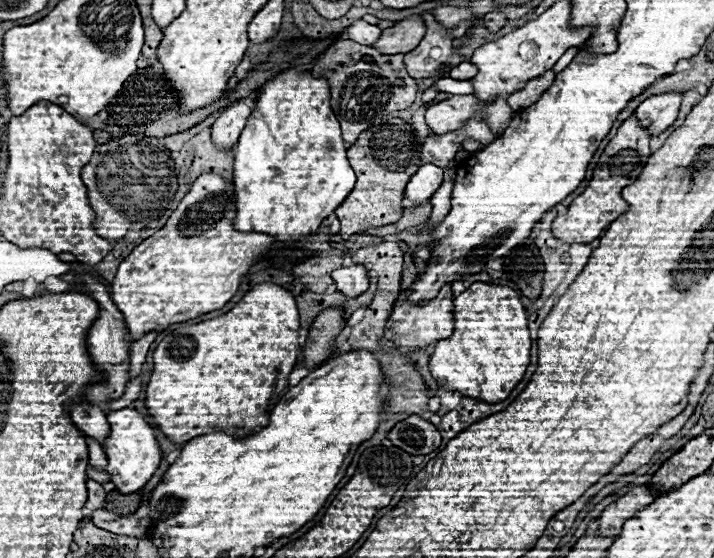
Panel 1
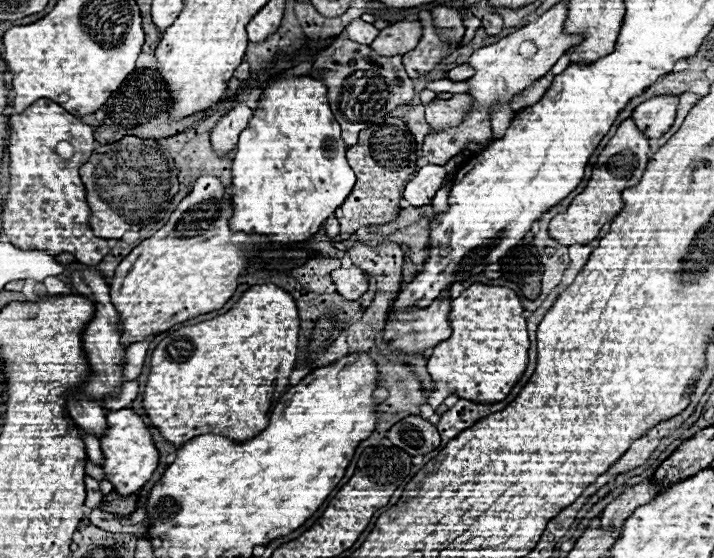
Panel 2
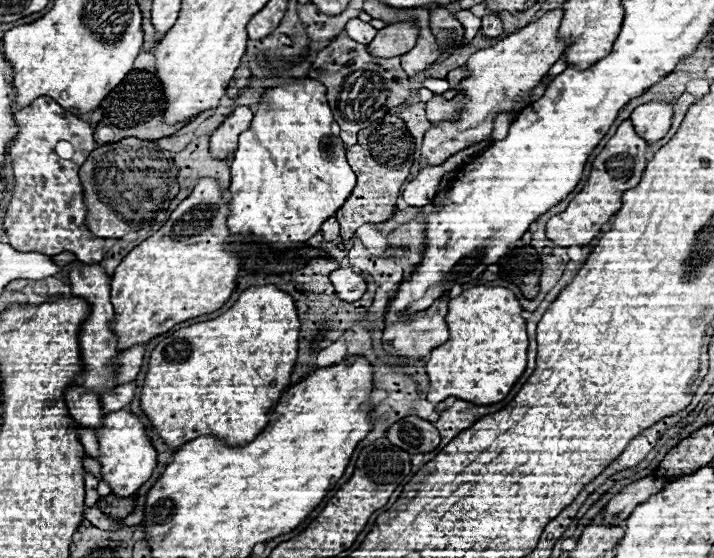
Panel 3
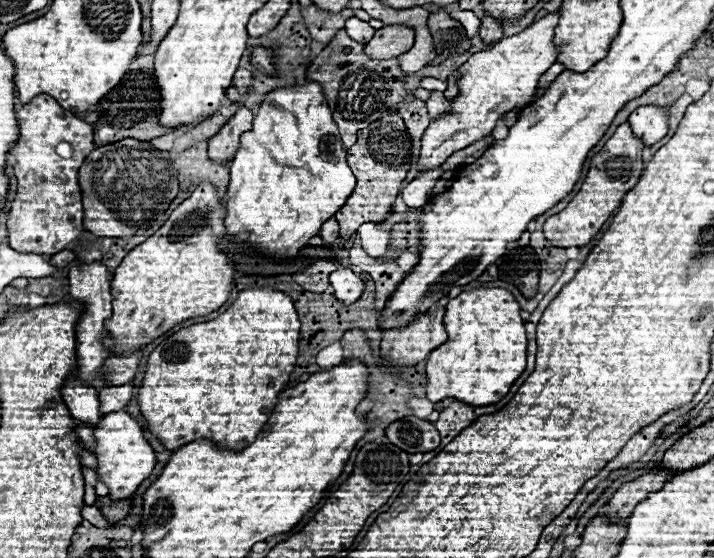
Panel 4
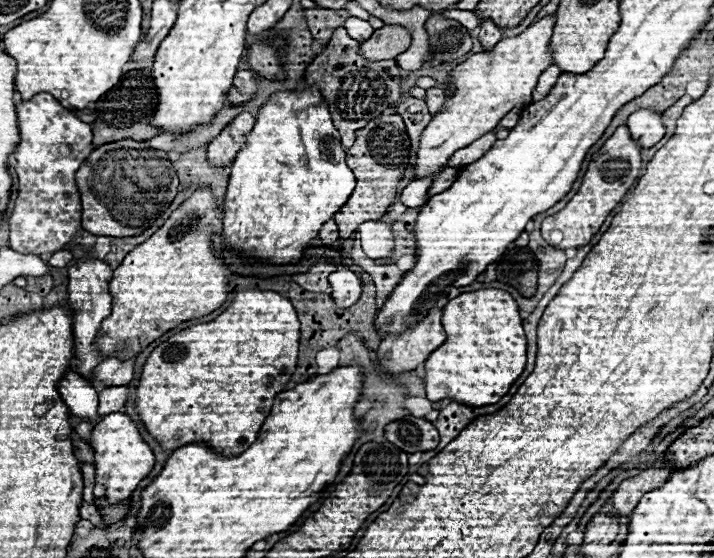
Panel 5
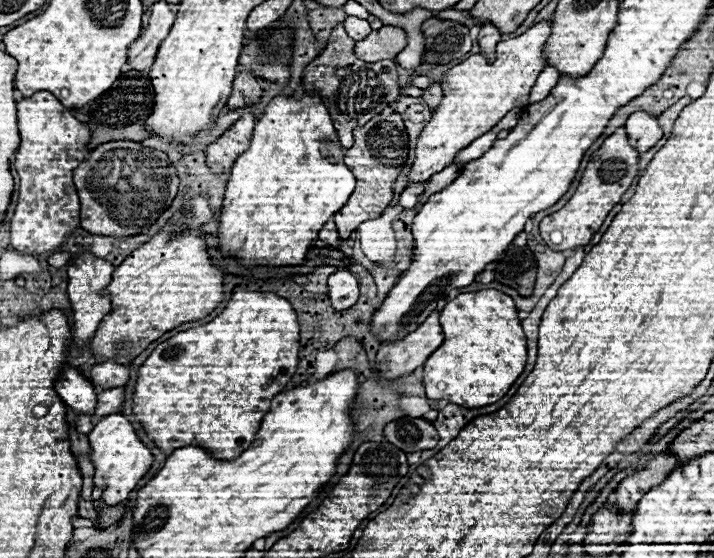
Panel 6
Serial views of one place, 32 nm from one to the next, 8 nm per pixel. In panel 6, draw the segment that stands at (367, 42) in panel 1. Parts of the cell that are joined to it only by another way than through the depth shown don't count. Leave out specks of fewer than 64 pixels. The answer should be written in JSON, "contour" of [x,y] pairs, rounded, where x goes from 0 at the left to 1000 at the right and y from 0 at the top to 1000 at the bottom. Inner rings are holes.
{"contour":[[[487,29],[482,36],[482,50],[485,50],[487,65],[496,68],[496,72],[510,72],[521,57],[518,43],[513,36],[507,36],[507,32],[499,32],[499,29]]]}

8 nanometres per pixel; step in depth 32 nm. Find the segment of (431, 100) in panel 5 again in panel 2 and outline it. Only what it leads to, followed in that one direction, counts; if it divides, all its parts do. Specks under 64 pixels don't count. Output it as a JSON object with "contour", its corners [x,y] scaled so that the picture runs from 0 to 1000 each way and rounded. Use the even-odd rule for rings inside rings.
{"contour":[[[658,168],[633,172],[630,179],[608,179],[597,186],[597,219],[613,237],[625,229],[639,229],[661,197],[661,186],[664,179]]]}

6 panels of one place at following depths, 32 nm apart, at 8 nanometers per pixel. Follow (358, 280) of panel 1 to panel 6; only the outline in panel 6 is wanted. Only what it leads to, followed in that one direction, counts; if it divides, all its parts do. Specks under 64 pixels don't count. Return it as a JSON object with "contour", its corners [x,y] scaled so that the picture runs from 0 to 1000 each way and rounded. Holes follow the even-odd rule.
{"contour":[[[476,480],[473,487],[468,487],[459,498],[459,513],[462,513],[462,527],[459,530],[465,538],[465,548],[476,552],[476,556],[496,548],[501,530],[504,530],[501,498],[485,480]]]}

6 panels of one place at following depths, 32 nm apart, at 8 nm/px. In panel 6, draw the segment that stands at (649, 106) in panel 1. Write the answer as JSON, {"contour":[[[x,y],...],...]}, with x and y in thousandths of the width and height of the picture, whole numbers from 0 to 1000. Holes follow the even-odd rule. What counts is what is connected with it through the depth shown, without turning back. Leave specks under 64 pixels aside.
{"contour":[[[908,201],[882,204],[877,229],[880,229],[880,247],[885,251],[885,258],[891,258],[891,269],[896,276],[913,265],[930,240],[922,222],[922,208],[913,208]]]}

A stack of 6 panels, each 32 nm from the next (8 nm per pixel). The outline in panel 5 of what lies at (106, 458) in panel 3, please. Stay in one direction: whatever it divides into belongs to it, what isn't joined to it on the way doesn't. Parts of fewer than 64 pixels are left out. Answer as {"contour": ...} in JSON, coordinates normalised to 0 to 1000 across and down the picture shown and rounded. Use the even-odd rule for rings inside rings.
{"contour":[[[174,738],[148,742],[132,763],[129,799],[132,799],[132,821],[134,821],[134,857],[137,857],[134,864],[148,871],[148,892],[157,903],[182,892],[182,885],[193,875],[193,867],[210,849],[216,835],[216,810],[199,789],[190,756],[182,753],[182,746]]]}

